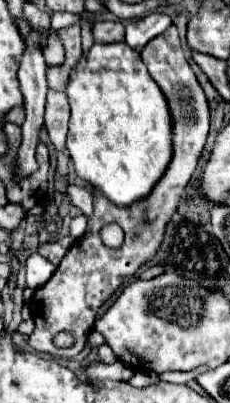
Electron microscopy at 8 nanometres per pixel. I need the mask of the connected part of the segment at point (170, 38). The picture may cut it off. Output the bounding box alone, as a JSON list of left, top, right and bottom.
[29,25,209,357]

